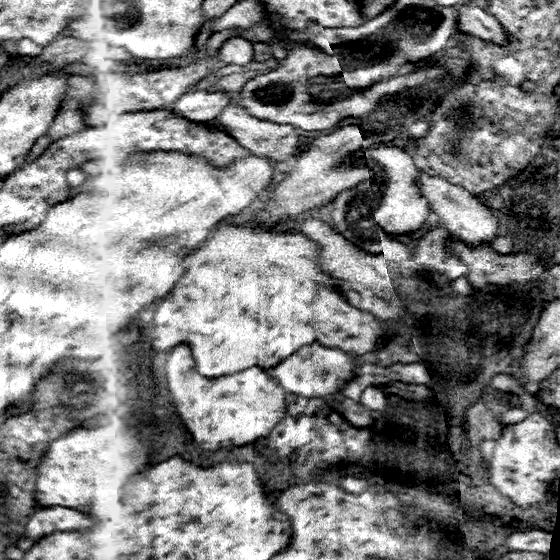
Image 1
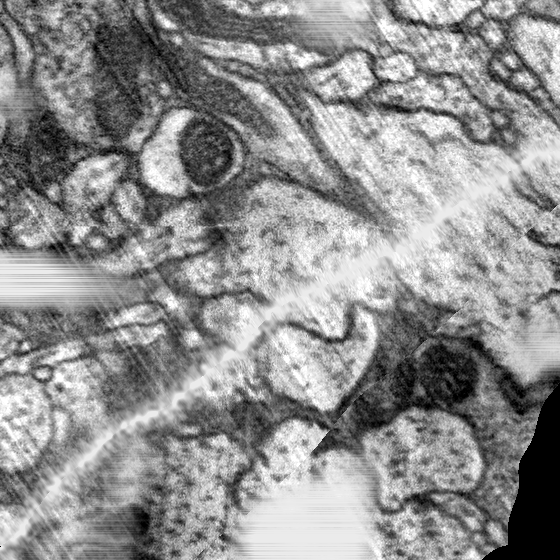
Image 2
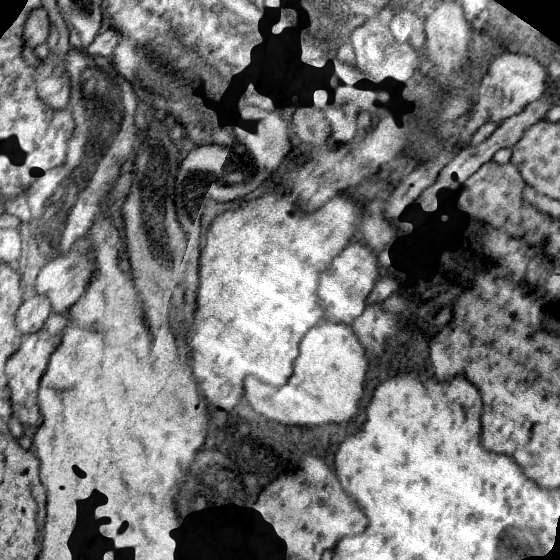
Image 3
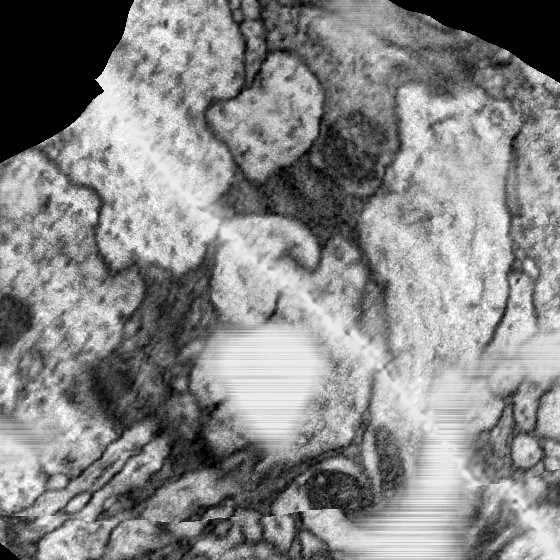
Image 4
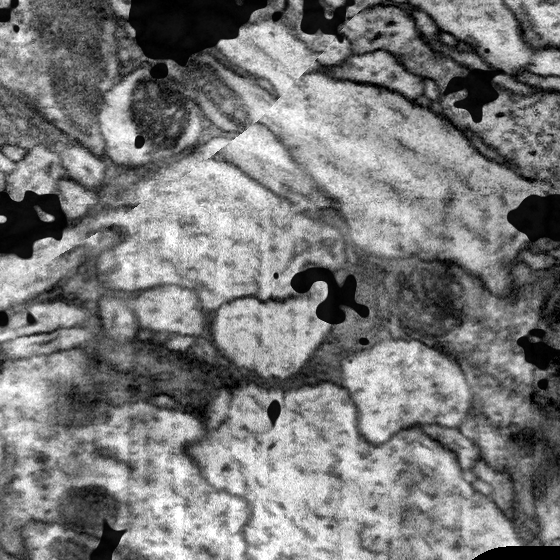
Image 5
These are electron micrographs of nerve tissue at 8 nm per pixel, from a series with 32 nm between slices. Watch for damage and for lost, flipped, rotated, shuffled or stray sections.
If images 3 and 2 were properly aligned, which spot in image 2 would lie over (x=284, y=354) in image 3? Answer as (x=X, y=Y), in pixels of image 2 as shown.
(x=314, y=318)

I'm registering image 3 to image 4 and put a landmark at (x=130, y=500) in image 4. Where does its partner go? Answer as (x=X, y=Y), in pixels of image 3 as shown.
(x=429, y=143)

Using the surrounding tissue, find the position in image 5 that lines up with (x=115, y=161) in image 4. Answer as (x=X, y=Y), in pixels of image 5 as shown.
(x=284, y=513)

